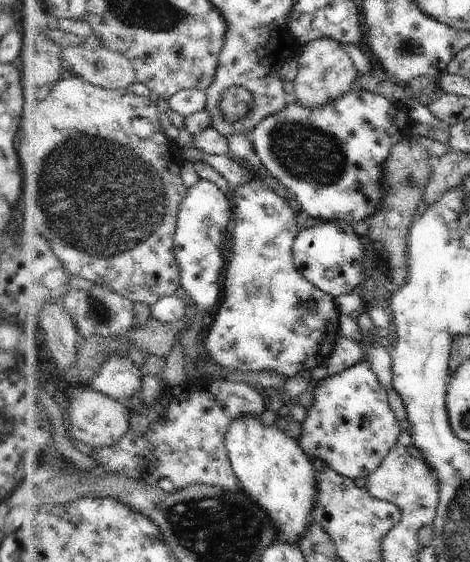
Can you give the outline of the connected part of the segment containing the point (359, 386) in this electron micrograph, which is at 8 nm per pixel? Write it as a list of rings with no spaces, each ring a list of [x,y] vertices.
[[[367,308],[360,310],[357,316],[362,334],[359,344],[366,356],[356,366],[314,384],[313,403],[301,424],[301,437],[298,440],[308,458],[319,458],[349,480],[369,478],[372,472],[379,470],[384,458],[398,445],[398,436],[402,434],[400,422],[396,420],[396,414],[388,402],[389,390],[380,384],[368,358],[368,350],[380,340],[374,320]]]

